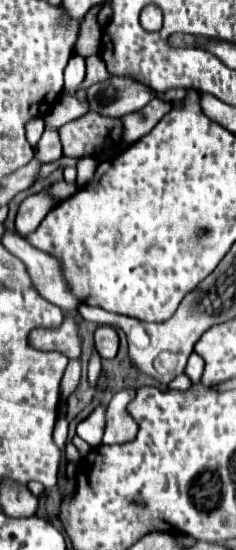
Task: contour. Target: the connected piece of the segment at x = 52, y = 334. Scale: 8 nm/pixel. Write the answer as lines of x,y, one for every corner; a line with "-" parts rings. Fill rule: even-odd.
65,319
59,329
35,329
29,341
41,351
59,351
69,359
77,359
81,355
79,325
73,319

